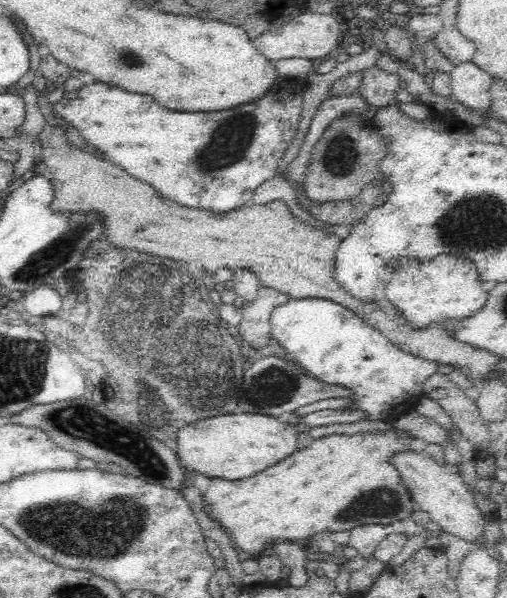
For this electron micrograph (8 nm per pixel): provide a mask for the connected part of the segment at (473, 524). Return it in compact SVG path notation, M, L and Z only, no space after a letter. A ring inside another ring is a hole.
M411 449L396 451L386 462L390 462L396 468L402 484L410 492L410 499L415 508L425 511L430 516L430 520L440 526L440 531L472 543L476 543L476 539L482 539L487 519L476 508L474 498L468 492L459 473L446 470L438 462L425 458Z

